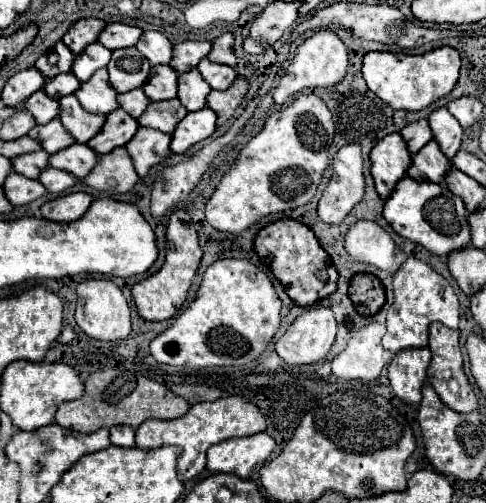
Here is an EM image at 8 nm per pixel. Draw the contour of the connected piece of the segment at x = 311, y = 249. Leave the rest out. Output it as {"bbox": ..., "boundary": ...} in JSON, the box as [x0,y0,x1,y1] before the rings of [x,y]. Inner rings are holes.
{"bbox":[254,218,338,306],"boundary":[[[284,218],[284,220],[276,220],[276,222],[264,226],[254,238],[254,250],[260,256],[260,260],[270,266],[276,280],[284,286],[286,294],[298,306],[310,306],[316,300],[326,298],[336,290],[338,272],[336,272],[330,256],[320,246],[314,232],[306,224],[300,224],[298,220]],[[268,254],[272,254],[274,260],[268,262]]]}

